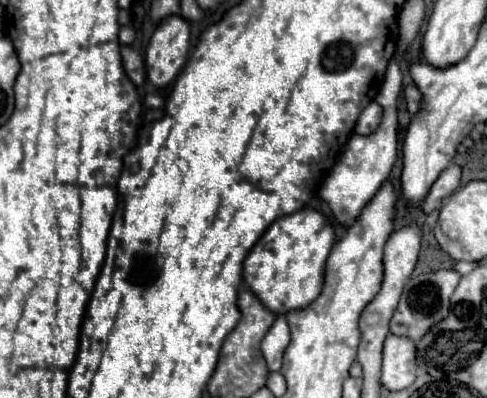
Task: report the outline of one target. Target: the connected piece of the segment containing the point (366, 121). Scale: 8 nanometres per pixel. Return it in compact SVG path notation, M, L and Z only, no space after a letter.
M372 101L372 103L360 113L360 117L358 117L358 121L356 121L356 131L358 131L358 135L370 135L370 133L374 133L374 131L378 129L378 125L380 125L380 119L382 119L382 107L380 107L376 101Z

